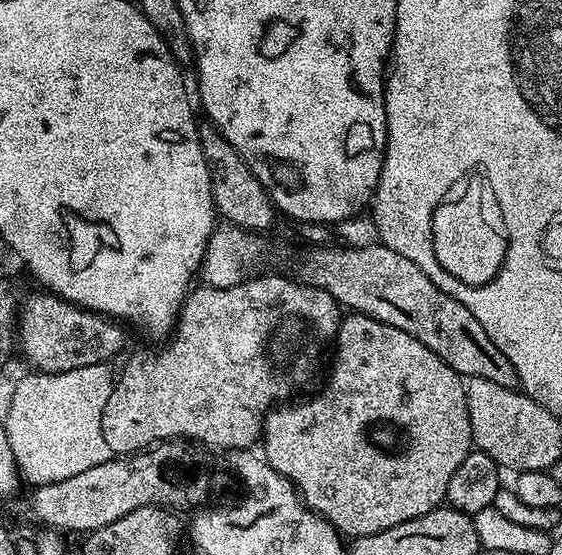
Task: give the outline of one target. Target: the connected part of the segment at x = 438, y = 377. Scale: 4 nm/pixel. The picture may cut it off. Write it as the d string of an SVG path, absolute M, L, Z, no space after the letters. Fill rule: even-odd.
M347 314L340 319L339 330L335 334L333 341L333 349L335 348L335 361L331 364L331 373L327 376L327 385L320 390L319 396L315 396L312 400L307 400L304 404L295 404L292 408L283 408L287 406L275 406L264 415L263 418L263 434L261 437L262 455L273 466L273 470L277 470L277 474L281 474L286 480L290 480L295 485L299 496L303 499L303 503L307 507L312 508L318 516L329 521L340 534L347 538L357 536L368 536L369 534L381 534L385 530L389 530L393 526L397 526L401 522L409 522L413 518L421 518L421 514L429 514L434 508L440 507L447 499L447 491L449 490L449 478L453 478L453 473L457 470L457 466L461 466L461 462L465 462L465 458L473 450L473 441L471 438L471 423L469 422L469 406L467 405L467 390L465 387L464 377L449 367L443 359L437 354L433 354L433 350L429 350L429 346L421 346L421 342L417 342L417 338L412 338L410 334L405 334L405 330L397 330L397 326L389 326L380 320L374 320L368 316L358 314Z

